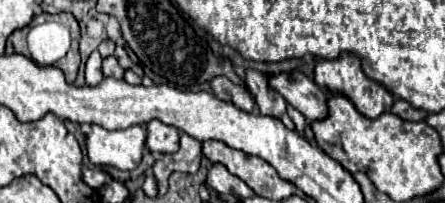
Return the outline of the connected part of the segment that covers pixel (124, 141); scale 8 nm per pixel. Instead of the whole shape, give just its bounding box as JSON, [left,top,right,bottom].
[86,125,148,171]

